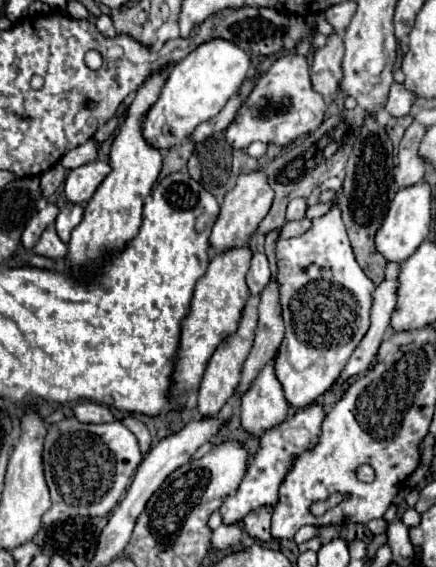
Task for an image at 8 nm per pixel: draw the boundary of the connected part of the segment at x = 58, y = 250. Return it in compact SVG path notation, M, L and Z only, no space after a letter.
M48 226L42 234L42 238L38 240L38 244L34 246L34 254L40 254L40 256L46 256L46 258L64 258L66 256L66 244L58 238L56 234L56 228L54 226Z

